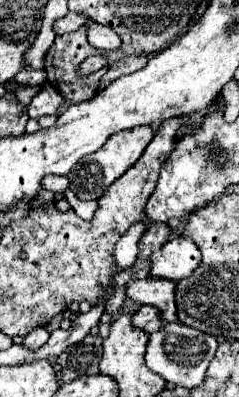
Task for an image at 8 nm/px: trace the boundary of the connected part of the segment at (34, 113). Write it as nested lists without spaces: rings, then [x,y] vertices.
[[[43,83],[41,91],[33,97],[33,101],[27,107],[29,117],[39,119],[41,115],[51,115],[59,111],[59,105],[63,103],[63,97],[59,95],[59,91],[51,85],[51,83]]]

